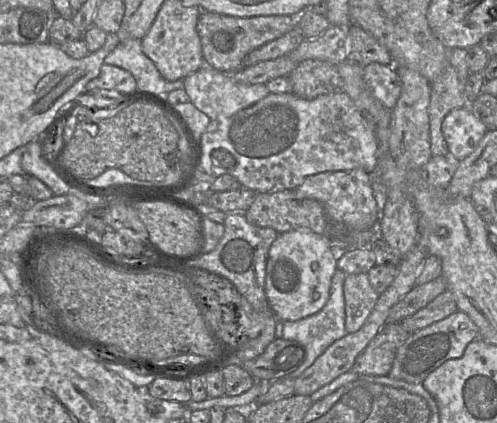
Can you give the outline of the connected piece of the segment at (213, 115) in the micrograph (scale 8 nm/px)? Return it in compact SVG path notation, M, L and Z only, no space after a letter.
M207 65L184 78L184 89L191 103L211 120L230 117L269 94L265 83L250 85L238 83L233 79L232 73L224 73Z

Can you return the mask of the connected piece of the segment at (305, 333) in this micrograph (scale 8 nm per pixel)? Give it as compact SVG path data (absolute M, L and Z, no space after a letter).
M337 268L331 280L329 299L319 312L297 321L283 322L282 338L300 343L305 350L303 363L298 369L287 375L288 377L297 379L333 342L348 334L345 329L345 301L343 293L345 277L346 274Z

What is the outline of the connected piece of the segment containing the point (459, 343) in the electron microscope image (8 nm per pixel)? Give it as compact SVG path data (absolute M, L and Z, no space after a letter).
M456 311L410 335L398 348L388 376L409 383L423 383L425 378L442 363L462 357L467 345L479 337L479 329L470 317L462 311Z

